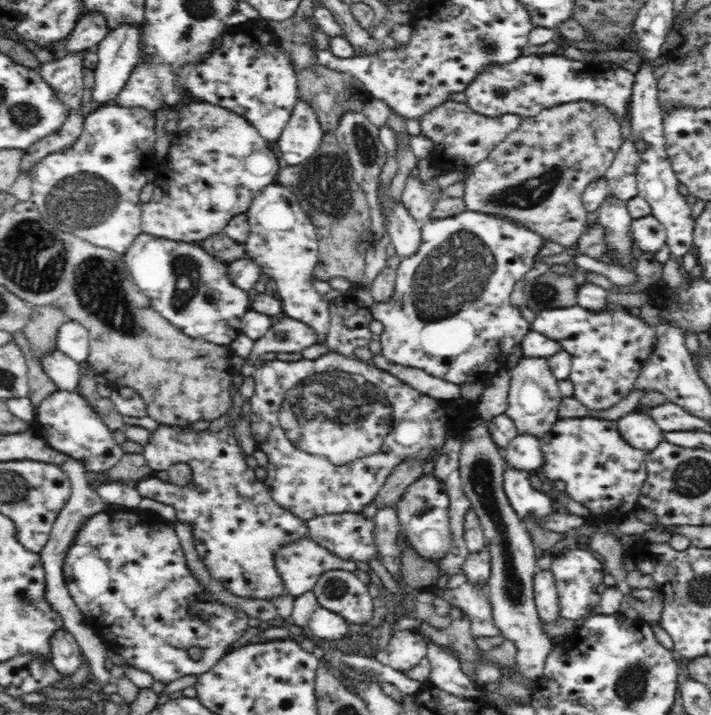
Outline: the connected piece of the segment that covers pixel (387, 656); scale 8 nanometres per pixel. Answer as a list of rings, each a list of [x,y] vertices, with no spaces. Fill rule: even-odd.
[[[410,629],[396,631],[385,649],[374,654],[378,662],[401,672],[414,670],[414,666],[426,656],[427,644],[423,636]]]

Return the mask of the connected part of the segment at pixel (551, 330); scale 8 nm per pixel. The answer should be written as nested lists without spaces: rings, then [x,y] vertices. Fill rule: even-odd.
[[[576,305],[542,310],[537,312],[531,323],[531,330],[546,334],[548,338],[559,342],[561,350],[569,354],[571,371],[567,378],[574,385],[573,397],[590,410],[606,410],[626,398],[633,391],[631,387],[638,378],[639,367],[654,346],[654,327],[644,323],[642,318],[630,313],[628,309],[589,312]]]

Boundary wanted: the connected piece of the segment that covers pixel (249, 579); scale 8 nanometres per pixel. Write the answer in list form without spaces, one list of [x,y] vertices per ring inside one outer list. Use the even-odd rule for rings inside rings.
[[[162,425],[160,430],[156,429],[156,432],[152,432],[142,454],[154,472],[166,471],[172,464],[178,462],[186,462],[192,468],[193,480],[190,485],[178,487],[169,482],[150,480],[139,484],[136,490],[145,498],[153,497],[158,502],[172,506],[176,510],[177,520],[180,520],[180,523],[188,522],[194,528],[193,544],[214,580],[222,582],[224,588],[232,592],[232,595],[236,594],[244,598],[254,596],[254,598],[268,600],[276,596],[288,596],[284,579],[276,570],[273,552],[283,544],[308,537],[310,531],[307,522],[277,504],[270,495],[269,488],[266,488],[266,484],[258,480],[256,470],[246,466],[242,458],[242,450],[236,438],[232,436],[232,432],[222,429],[216,434],[188,432],[188,430],[180,430],[176,425],[174,428],[170,425]]]

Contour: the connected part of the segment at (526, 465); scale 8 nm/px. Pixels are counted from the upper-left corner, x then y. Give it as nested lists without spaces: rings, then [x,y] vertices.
[[[531,434],[516,435],[501,454],[505,456],[508,468],[530,471],[542,466],[540,440]]]

